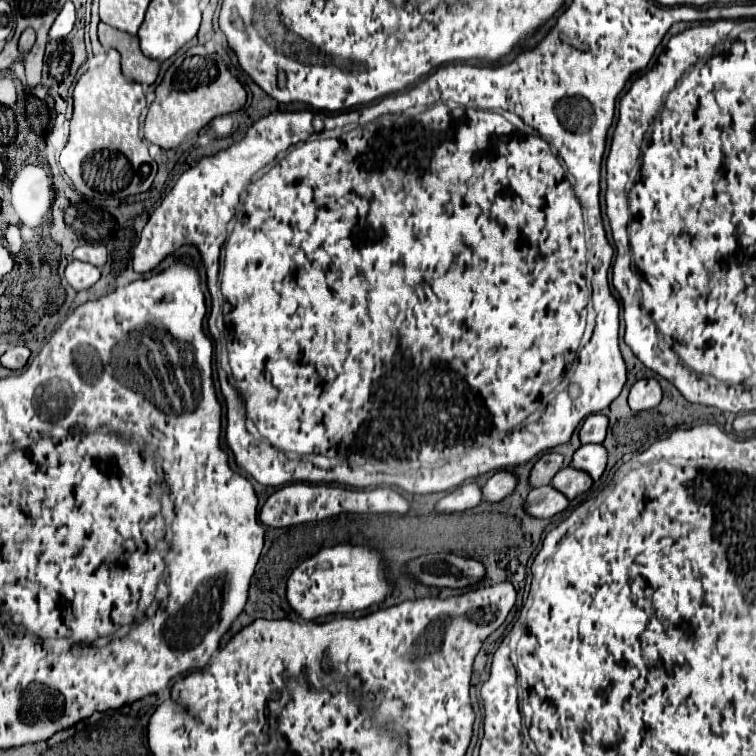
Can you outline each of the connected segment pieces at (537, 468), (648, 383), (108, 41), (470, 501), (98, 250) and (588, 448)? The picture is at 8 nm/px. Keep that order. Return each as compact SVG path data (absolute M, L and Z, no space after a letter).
M558 452L544 454L534 464L534 468L530 472L530 486L538 488L538 486L544 486L544 484L550 484L550 480L554 478L554 474L562 468L562 462L564 462L564 456L558 454Z
M642 378L630 388L628 404L632 410L652 410L660 404L662 400L662 390L656 378Z
M98 24L98 38L102 46L116 48L122 56L122 74L138 84L154 84L160 72L160 62L146 58L138 46L138 38L130 36L126 32L120 32L116 28L110 28L108 24Z
M468 482L468 484L458 486L452 494L444 496L436 508L440 512L460 512L460 510L468 510L468 508L478 506L482 500L484 500L482 486L478 482Z
M92 244L78 246L74 250L74 258L90 262L90 264L96 264L96 266L102 266L106 262L106 248L104 246L92 246Z
M584 444L576 450L572 458L572 466L588 472L594 480L598 480L608 464L608 452L602 444Z

